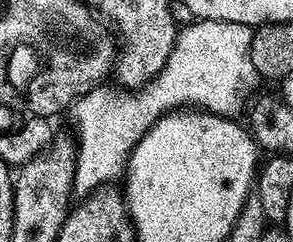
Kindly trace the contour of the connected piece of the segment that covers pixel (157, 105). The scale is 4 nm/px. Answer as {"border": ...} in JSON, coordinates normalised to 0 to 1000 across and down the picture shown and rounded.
{"border":[[[672,79],[666,95],[625,107],[604,128],[594,207],[580,215],[580,240],[567,240],[567,273],[488,364],[413,372],[406,360],[396,368],[345,355],[266,397],[239,446],[246,512],[259,525],[249,798],[283,818],[331,793],[338,777],[406,748],[430,707],[437,645],[457,620],[457,603],[478,583],[485,554],[498,554],[498,537],[512,537],[522,504],[543,496],[563,463],[584,463],[618,438],[672,438],[710,463],[741,463],[751,479],[816,483],[836,459],[840,417],[877,376],[870,364],[881,302],[853,240],[863,128],[857,99]]]}

